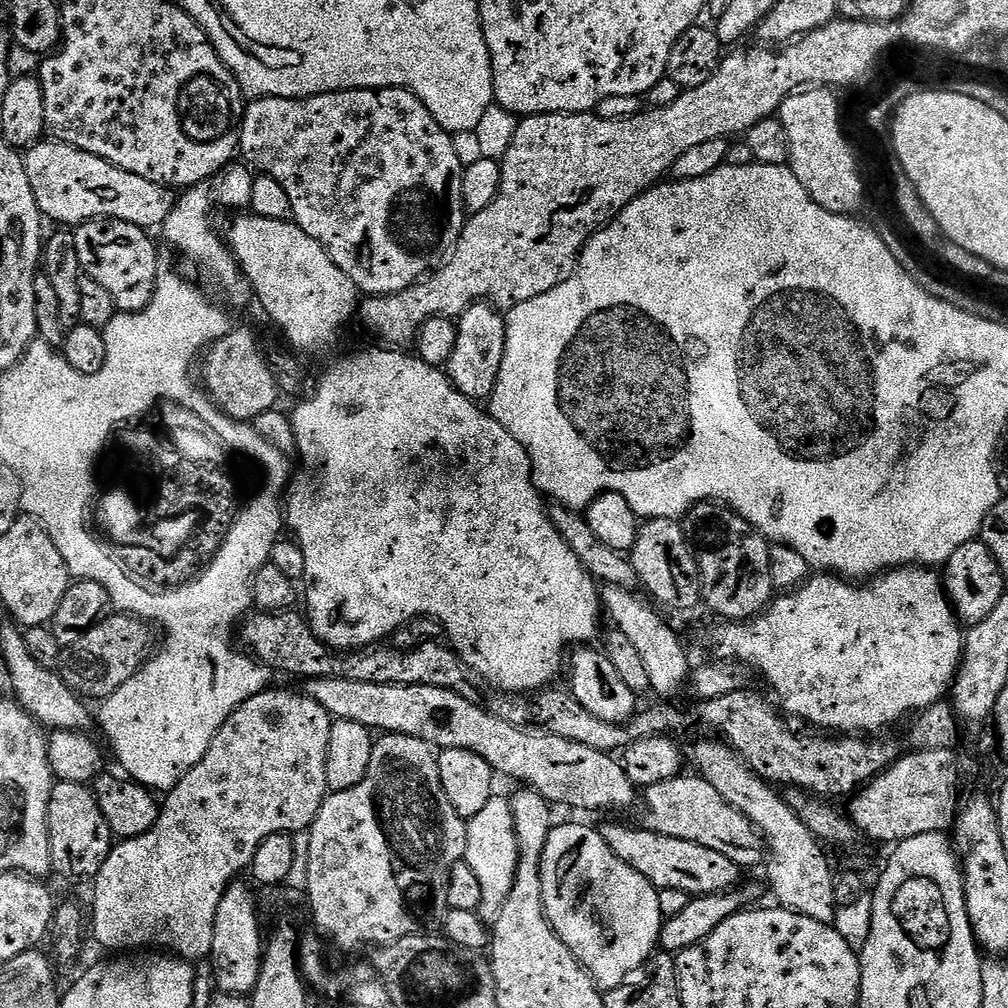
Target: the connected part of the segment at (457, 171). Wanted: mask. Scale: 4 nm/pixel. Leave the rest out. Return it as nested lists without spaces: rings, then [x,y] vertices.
[[[355,88],[349,92],[327,92],[321,96],[305,96],[303,100],[291,100],[290,98],[278,98],[277,96],[253,99],[244,110],[244,121],[240,127],[240,147],[238,152],[244,164],[251,166],[257,173],[274,178],[274,182],[279,182],[286,189],[286,194],[290,197],[290,206],[292,207],[292,220],[303,232],[310,234],[310,238],[314,238],[314,242],[318,242],[318,246],[322,246],[322,250],[326,250],[326,254],[330,254],[334,266],[338,266],[338,270],[342,270],[342,274],[346,274],[346,278],[350,278],[355,282],[357,289],[365,297],[389,296],[395,292],[406,290],[411,284],[416,284],[419,280],[425,279],[425,277],[446,263],[448,257],[451,256],[458,246],[461,234],[464,233],[466,213],[464,210],[464,199],[462,198],[462,178],[464,177],[465,166],[462,162],[458,162],[458,153],[454,151],[454,142],[450,133],[442,126],[438,126],[434,114],[430,114],[430,110],[426,110],[424,103],[414,93],[407,92],[405,88]]]

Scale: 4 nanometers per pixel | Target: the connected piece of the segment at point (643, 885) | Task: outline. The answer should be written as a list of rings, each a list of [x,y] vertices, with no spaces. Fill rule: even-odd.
[[[560,824],[553,827],[546,838],[546,850],[540,859],[542,874],[542,902],[544,913],[558,938],[574,954],[574,958],[592,977],[597,988],[611,990],[624,983],[626,974],[634,974],[657,951],[660,927],[665,916],[658,906],[658,889],[642,878],[634,866],[626,866],[602,838],[595,827],[588,824]]]

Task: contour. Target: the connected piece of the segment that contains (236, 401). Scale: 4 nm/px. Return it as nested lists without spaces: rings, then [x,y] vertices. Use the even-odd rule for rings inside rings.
[[[237,327],[209,349],[204,364],[204,384],[225,416],[255,422],[258,414],[277,407],[277,376],[271,372],[265,349],[260,349],[256,336],[248,328]]]

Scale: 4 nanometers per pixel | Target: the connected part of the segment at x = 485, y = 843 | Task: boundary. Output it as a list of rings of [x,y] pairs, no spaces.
[[[500,794],[493,795],[490,802],[472,820],[467,821],[468,837],[463,863],[474,870],[478,878],[478,886],[482,889],[482,898],[478,915],[485,922],[494,922],[510,894],[514,890],[514,878],[518,870],[520,855],[518,854],[518,838],[514,826],[512,805],[507,799],[503,800]]]

